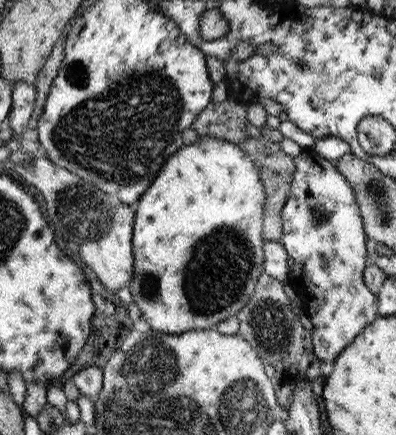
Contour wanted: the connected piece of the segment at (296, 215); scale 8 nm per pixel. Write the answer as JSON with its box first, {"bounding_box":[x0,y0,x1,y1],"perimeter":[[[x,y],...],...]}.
{"bounding_box":[279,151,380,362],"perimeter":[[[314,151],[301,152],[295,158],[296,172],[281,215],[282,236],[279,244],[294,260],[289,272],[288,287],[293,295],[302,298],[302,309],[308,310],[313,324],[312,343],[317,358],[334,362],[346,347],[376,320],[376,308],[380,301],[370,292],[364,282],[368,253],[365,241],[364,220],[357,203],[353,185],[342,175],[334,162],[318,156]]]}

